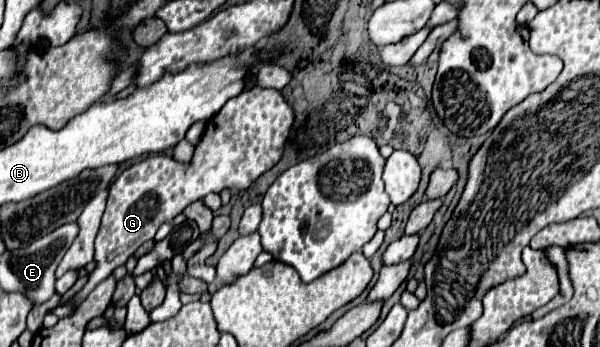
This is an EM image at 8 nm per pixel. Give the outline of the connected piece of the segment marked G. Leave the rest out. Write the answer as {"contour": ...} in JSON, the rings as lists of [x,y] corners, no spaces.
{"contour":[[[247,87],[237,97],[229,99],[221,107],[221,111],[207,121],[203,141],[201,141],[199,147],[195,147],[195,155],[193,155],[191,165],[181,165],[173,157],[167,157],[167,155],[145,157],[145,159],[129,165],[115,179],[115,183],[109,189],[107,207],[105,207],[103,221],[101,221],[101,229],[99,229],[97,239],[95,239],[95,261],[97,261],[97,269],[89,275],[89,281],[85,283],[85,287],[67,301],[67,305],[79,305],[103,279],[107,279],[111,275],[111,271],[115,267],[125,265],[125,261],[137,251],[139,245],[143,245],[145,241],[153,239],[155,233],[157,233],[157,229],[165,221],[173,221],[173,217],[179,215],[195,199],[203,199],[211,191],[219,193],[225,187],[237,189],[237,191],[247,189],[261,173],[269,171],[281,159],[285,141],[289,137],[291,123],[293,123],[293,109],[287,105],[287,101],[283,99],[283,95],[277,89]]]}

